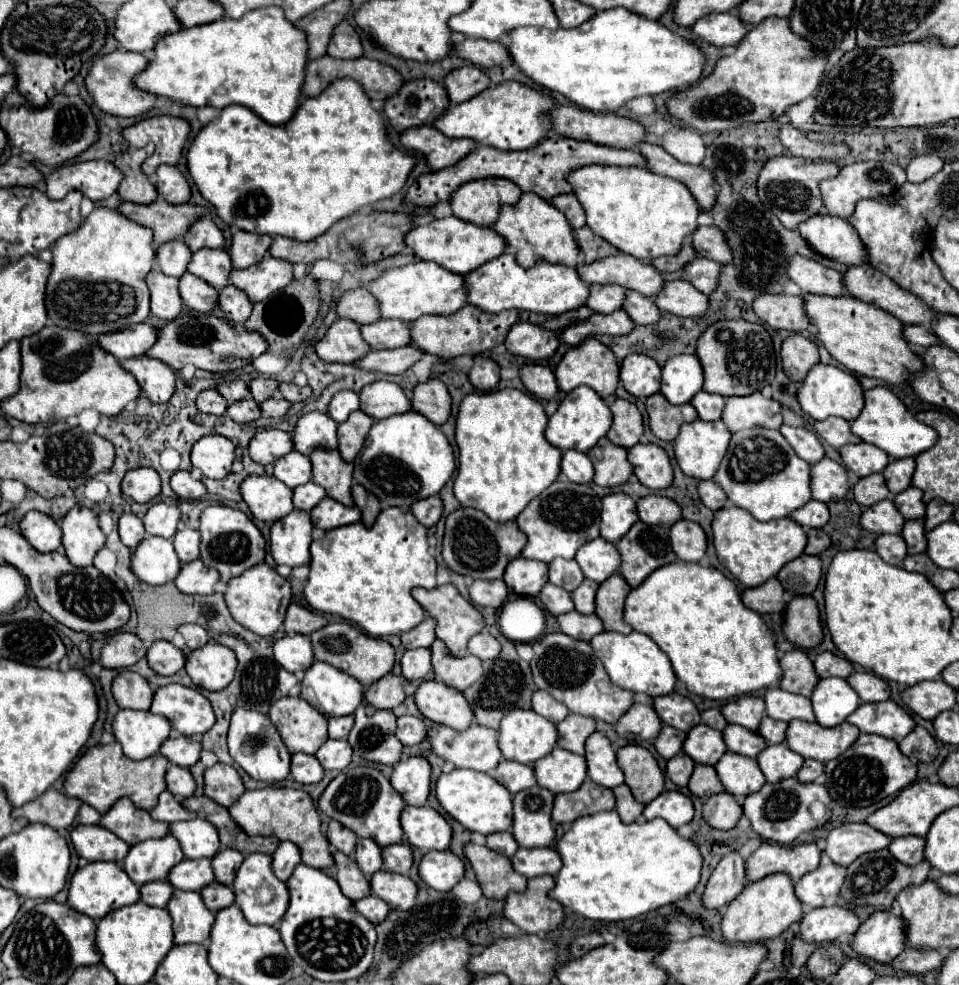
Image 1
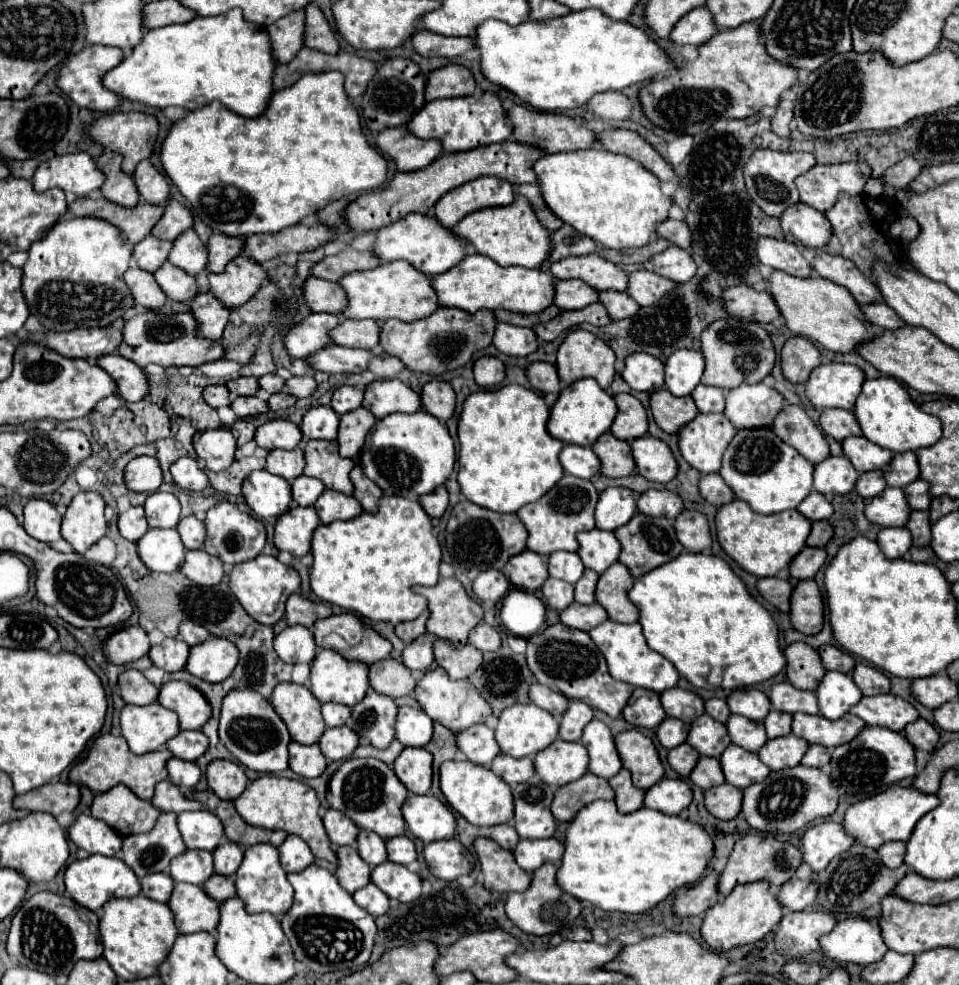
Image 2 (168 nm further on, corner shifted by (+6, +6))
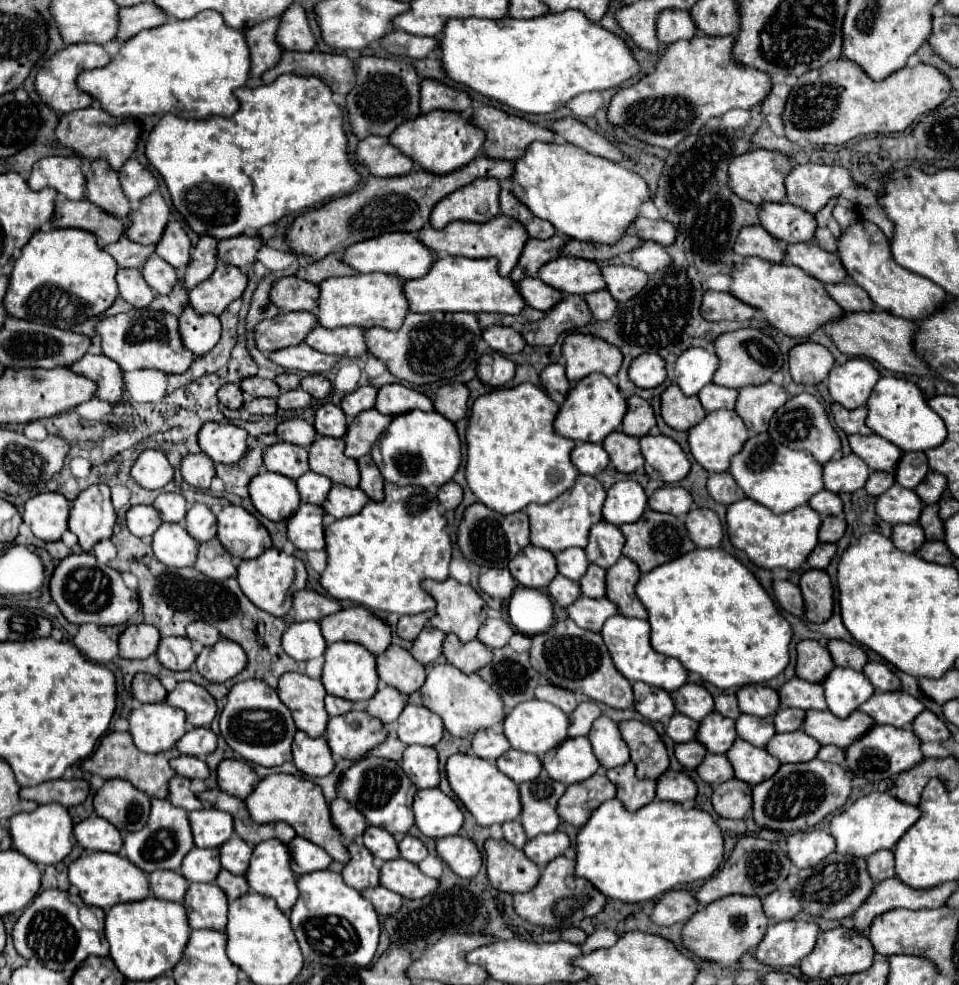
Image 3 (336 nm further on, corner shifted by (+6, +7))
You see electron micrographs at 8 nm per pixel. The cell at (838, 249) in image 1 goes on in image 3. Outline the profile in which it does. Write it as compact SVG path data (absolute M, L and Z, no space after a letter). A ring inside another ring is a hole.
M770 203L760 207L762 227L786 245L808 243L816 231L816 219L812 213L798 209L792 203Z

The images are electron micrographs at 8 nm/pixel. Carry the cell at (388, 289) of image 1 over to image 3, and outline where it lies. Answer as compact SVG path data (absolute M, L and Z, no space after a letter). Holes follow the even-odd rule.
M356 273L350 277L330 277L320 283L320 305L318 305L318 323L326 329L344 327L344 325L358 325L362 329L370 327L386 327L386 329L400 329L404 323L404 317L410 311L410 303L406 301L406 295L402 295L402 279L388 273Z

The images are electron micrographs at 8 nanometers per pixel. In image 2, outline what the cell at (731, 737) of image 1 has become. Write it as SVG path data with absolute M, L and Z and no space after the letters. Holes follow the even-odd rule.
M732 714L726 722L726 728L728 728L732 742L750 750L750 752L758 752L768 740L762 722L758 722L758 724L750 722L750 718L746 718L746 716Z

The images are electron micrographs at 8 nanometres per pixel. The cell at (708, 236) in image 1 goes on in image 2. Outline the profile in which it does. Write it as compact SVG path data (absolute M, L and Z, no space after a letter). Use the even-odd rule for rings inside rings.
M666 220L658 224L658 236L666 238L670 244L690 250L690 228L686 226L686 222L680 220Z

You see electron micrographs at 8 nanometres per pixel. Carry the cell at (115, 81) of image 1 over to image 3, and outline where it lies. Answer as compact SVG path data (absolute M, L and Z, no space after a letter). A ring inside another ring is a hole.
M76 43L76 45L68 45L66 49L62 49L60 53L56 53L52 59L48 59L38 75L36 75L36 91L40 93L42 101L46 101L52 109L56 109L58 113L70 113L76 109L84 109L90 107L94 103L94 97L90 97L86 91L82 91L76 85L76 79L80 77L82 71L88 69L98 69L104 67L112 61L112 57L104 51L102 45L94 45L94 43Z

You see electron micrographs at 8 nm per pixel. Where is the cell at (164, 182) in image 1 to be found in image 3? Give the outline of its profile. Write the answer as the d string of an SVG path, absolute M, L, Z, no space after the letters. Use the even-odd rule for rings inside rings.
M136 159L126 161L126 165L120 169L118 175L120 175L122 189L130 201L142 201L158 187L156 177Z

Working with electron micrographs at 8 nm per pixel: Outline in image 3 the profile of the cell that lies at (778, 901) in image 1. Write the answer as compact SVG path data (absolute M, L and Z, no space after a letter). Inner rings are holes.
M728 895L714 903L708 903L698 913L694 913L694 917L690 917L690 921L682 929L682 939L684 939L684 945L698 957L716 961L722 967L726 967L736 963L746 951L756 949L762 937L766 935L768 925L770 925L770 919L762 909L760 897Z

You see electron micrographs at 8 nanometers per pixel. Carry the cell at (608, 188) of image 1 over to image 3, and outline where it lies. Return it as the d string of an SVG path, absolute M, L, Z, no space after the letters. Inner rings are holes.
M540 141L532 143L526 155L516 159L512 191L524 205L530 207L530 211L536 217L550 221L558 233L564 233L578 241L602 243L602 245L614 245L616 241L620 241L628 231L628 227L638 217L640 205L652 199L646 181L638 173L634 173L630 167L586 153L584 149L572 143L554 145L554 143L540 143Z

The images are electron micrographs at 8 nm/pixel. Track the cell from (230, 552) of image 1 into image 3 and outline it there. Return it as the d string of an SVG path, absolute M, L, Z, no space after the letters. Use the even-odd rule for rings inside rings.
M226 505L218 513L218 541L236 559L254 559L272 547L266 527L246 509Z

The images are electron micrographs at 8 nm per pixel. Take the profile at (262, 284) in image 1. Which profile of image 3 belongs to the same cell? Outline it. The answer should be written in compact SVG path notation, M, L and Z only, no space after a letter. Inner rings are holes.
M218 263L216 271L194 289L190 289L190 305L198 313L220 315L232 301L240 299L248 283L248 275L228 263Z

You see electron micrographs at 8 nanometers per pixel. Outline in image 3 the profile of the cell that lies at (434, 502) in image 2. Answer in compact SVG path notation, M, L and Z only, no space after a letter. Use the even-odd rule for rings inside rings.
M450 481L450 483L446 483L446 485L442 485L440 489L438 489L438 501L440 501L440 505L446 509L446 511L452 511L452 509L456 509L458 505L460 505L460 501L462 501L462 489L460 489L460 485L458 483L454 483L454 481Z

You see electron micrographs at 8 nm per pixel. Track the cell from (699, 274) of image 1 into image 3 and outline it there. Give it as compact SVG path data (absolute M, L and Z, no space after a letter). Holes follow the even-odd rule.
M644 241L630 255L632 255L630 265L636 269L642 269L644 273L658 273L672 265L672 257L666 253L666 249L654 241Z

